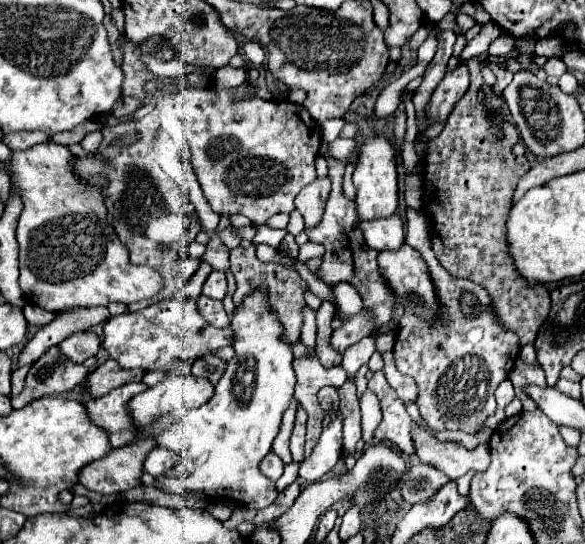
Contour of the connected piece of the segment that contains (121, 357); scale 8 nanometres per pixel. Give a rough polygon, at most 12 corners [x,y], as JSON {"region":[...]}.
{"region":[[212,267],[142,311],[110,317],[124,369],[174,371],[232,343],[196,299]]}

